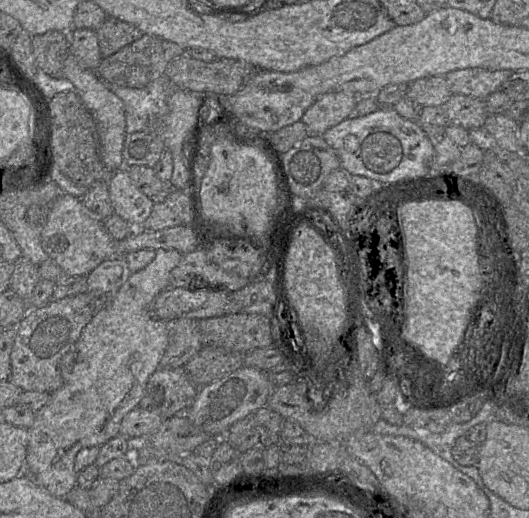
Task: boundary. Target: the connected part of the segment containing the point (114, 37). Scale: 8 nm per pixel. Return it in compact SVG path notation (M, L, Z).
M107 17L96 30L102 58L106 58L124 46L140 39L143 32L136 26L114 17Z

